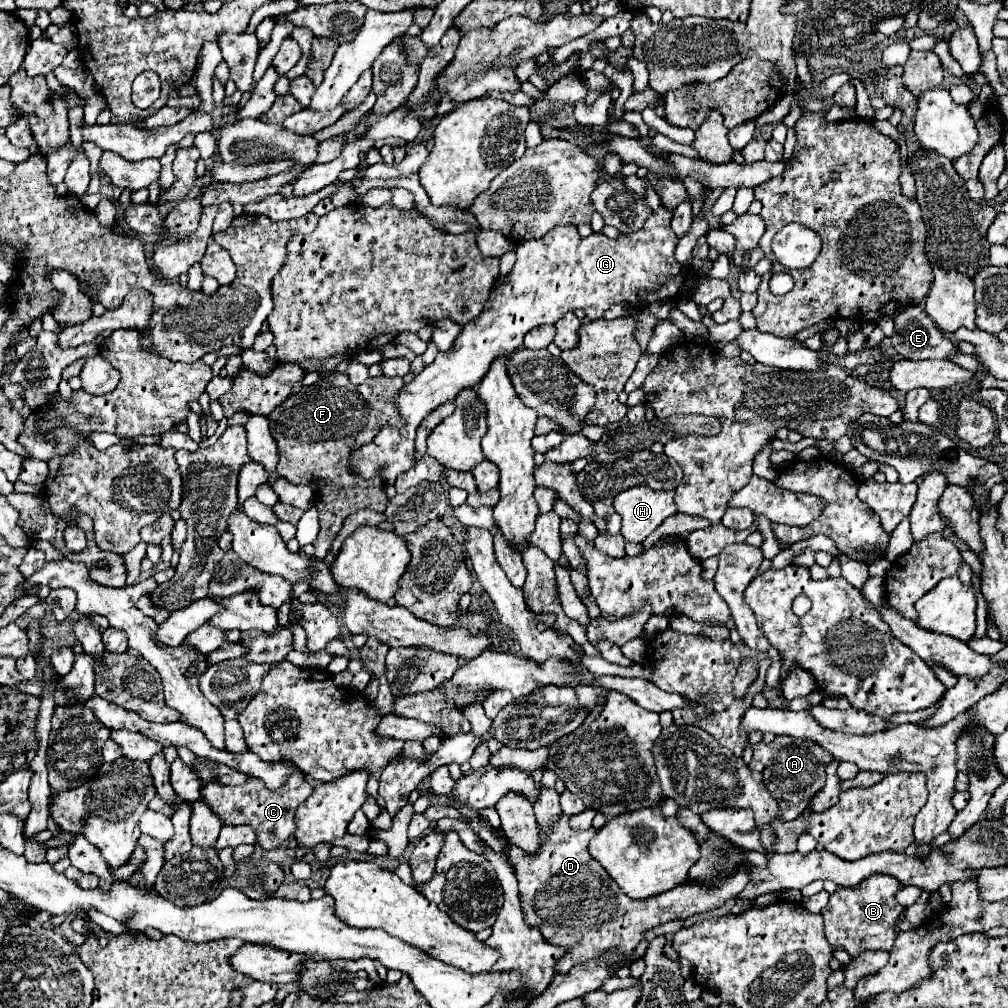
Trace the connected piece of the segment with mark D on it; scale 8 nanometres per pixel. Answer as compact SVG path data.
M562 814L550 826L550 832L538 828L542 844L534 856L526 856L526 852L514 844L510 844L508 850L508 858L518 878L526 924L538 928L548 944L568 950L568 954L556 964L556 972L560 974L590 960L610 960L612 954L630 954L644 938L646 930L670 920L688 920L696 914L712 912L726 900L738 898L742 888L750 882L750 872L746 872L746 868L736 868L734 876L726 876L718 888L684 882L664 894L632 900L588 854L588 842L594 838L596 828L574 832L568 820L570 816Z

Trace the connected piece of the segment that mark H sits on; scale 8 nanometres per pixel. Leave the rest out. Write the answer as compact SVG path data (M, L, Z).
M634 486L614 498L614 510L622 516L622 536L626 542L642 542L664 518L676 514L674 492Z

